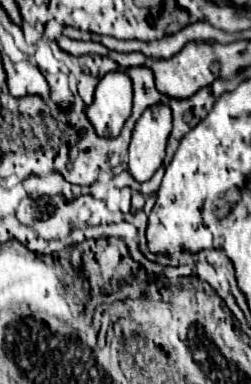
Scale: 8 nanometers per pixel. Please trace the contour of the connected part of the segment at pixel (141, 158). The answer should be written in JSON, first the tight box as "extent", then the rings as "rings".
{"extent":[128,105,172,181],"rings":[[[152,105],[136,121],[128,147],[128,171],[136,181],[148,181],[162,165],[170,129],[172,111],[168,105]]]}

